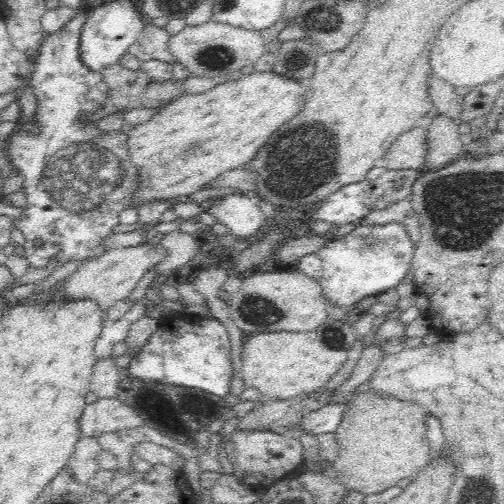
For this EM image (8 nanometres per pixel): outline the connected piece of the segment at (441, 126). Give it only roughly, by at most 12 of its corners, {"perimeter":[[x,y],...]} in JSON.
{"perimeter":[[433,115],[420,170],[444,168],[463,155],[458,127]]}

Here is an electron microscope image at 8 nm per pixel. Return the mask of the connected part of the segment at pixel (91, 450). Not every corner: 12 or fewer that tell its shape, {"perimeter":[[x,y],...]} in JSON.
{"perimeter":[[79,438],[68,470],[76,483],[87,484],[99,469],[97,438]]}

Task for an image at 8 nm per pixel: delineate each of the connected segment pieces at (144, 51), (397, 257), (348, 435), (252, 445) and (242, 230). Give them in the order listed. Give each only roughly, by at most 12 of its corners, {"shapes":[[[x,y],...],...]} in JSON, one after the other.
{"shapes":[[[147,22],[128,53],[141,61],[173,63],[171,34]],[[404,224],[359,226],[298,269],[350,308],[395,288],[415,246]],[[366,391],[332,474],[377,496],[430,464],[420,404]],[[240,430],[224,450],[234,476],[259,491],[284,479],[304,452],[298,438]],[[234,193],[208,213],[249,241],[267,230],[254,198]]]}

